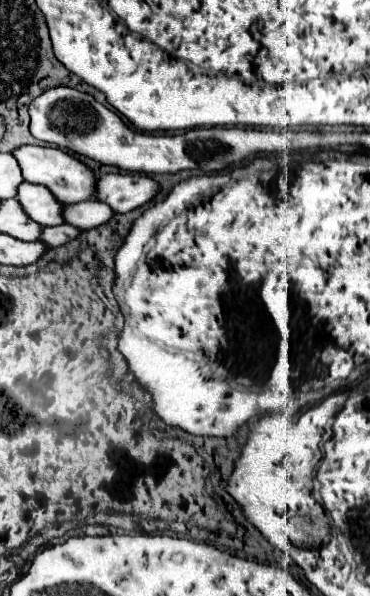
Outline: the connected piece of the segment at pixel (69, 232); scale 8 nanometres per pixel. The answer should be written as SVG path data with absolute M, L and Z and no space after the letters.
M68 225L44 227L44 229L42 229L42 237L38 237L38 241L40 241L40 243L48 243L48 247L58 247L58 245L64 245L66 241L74 239L78 233L80 233L80 229L68 227Z

